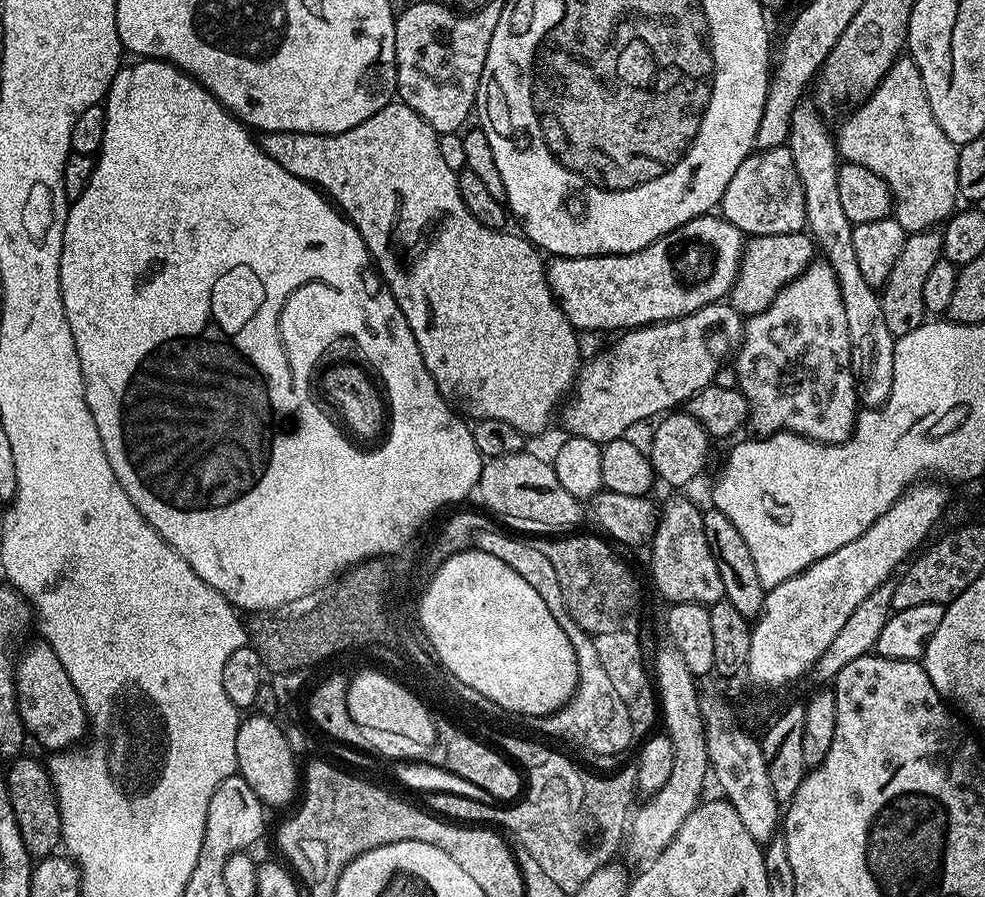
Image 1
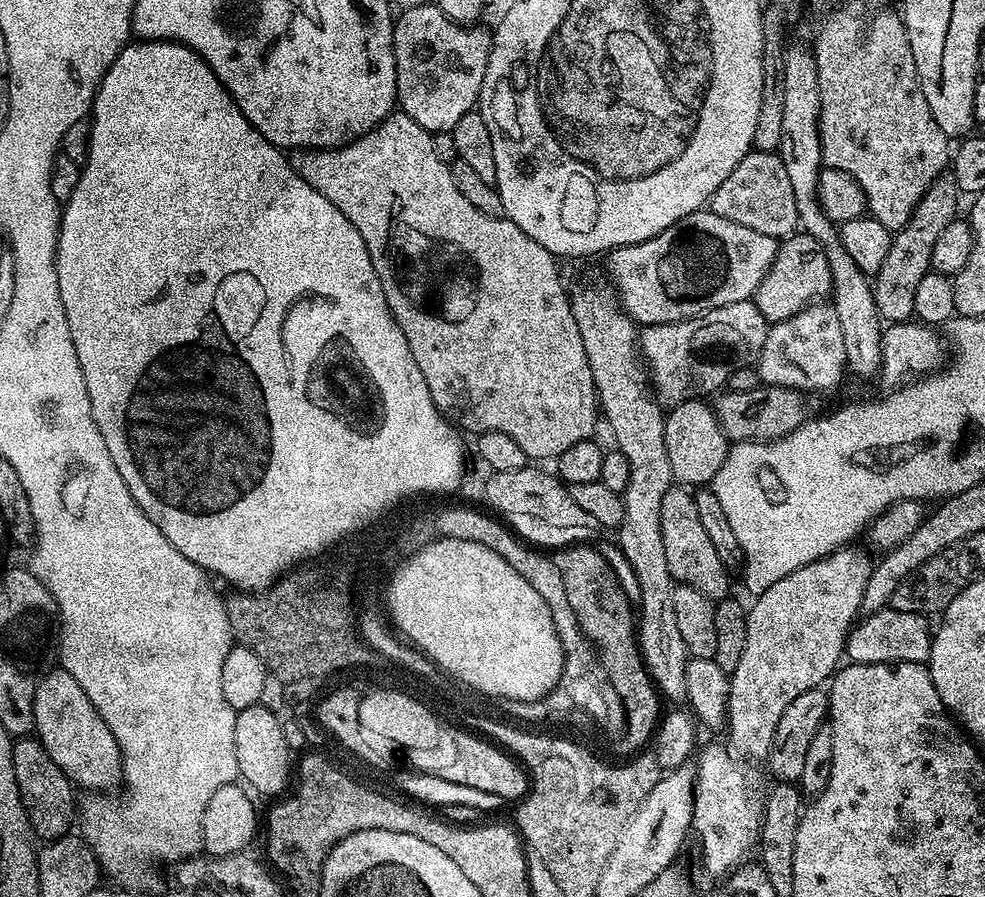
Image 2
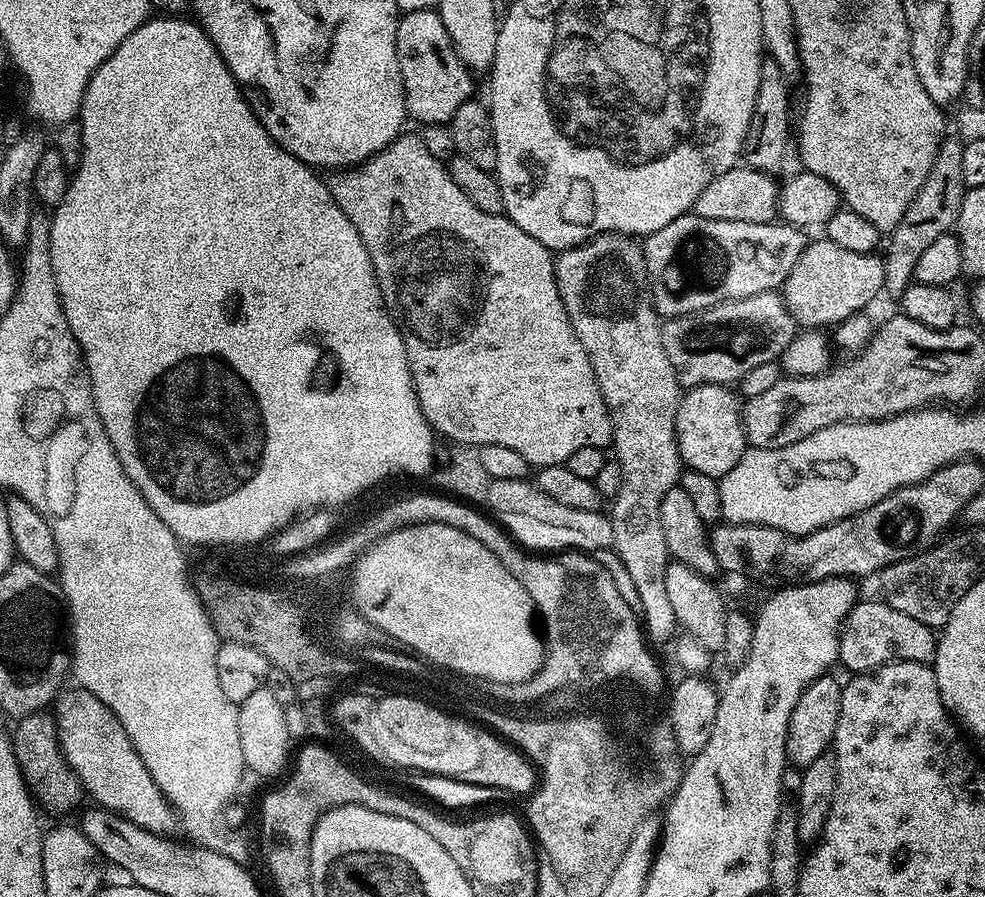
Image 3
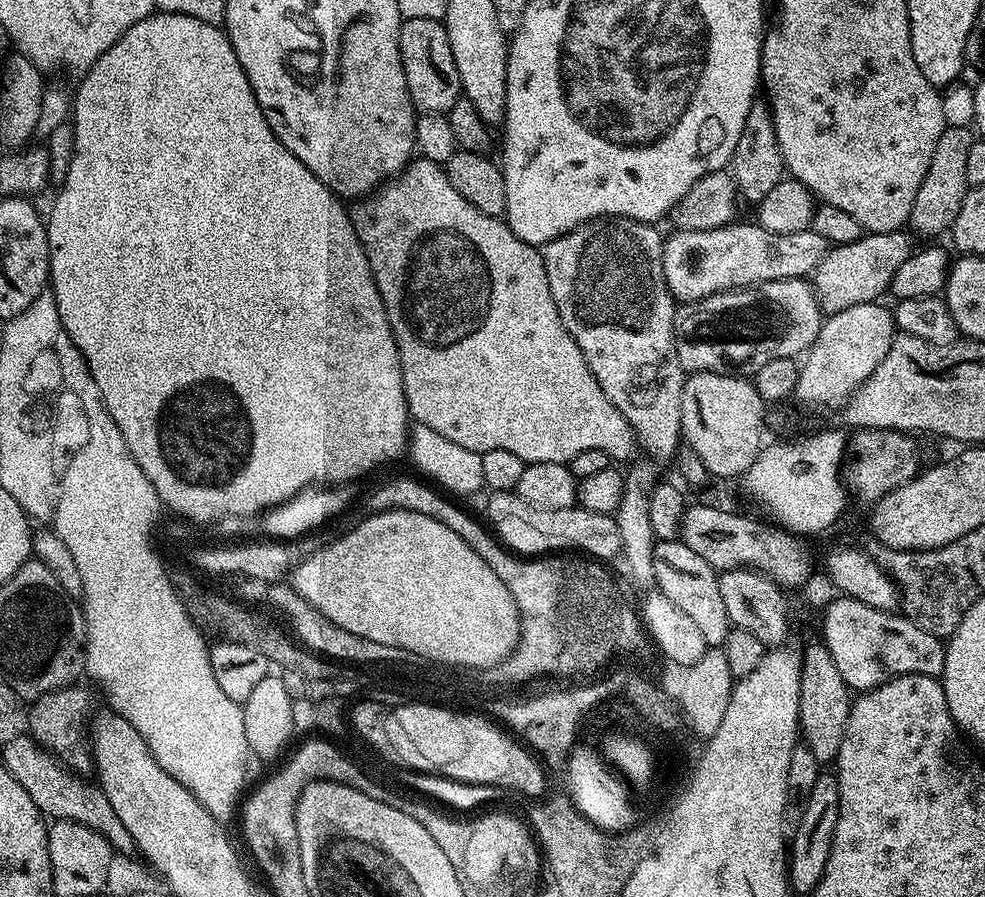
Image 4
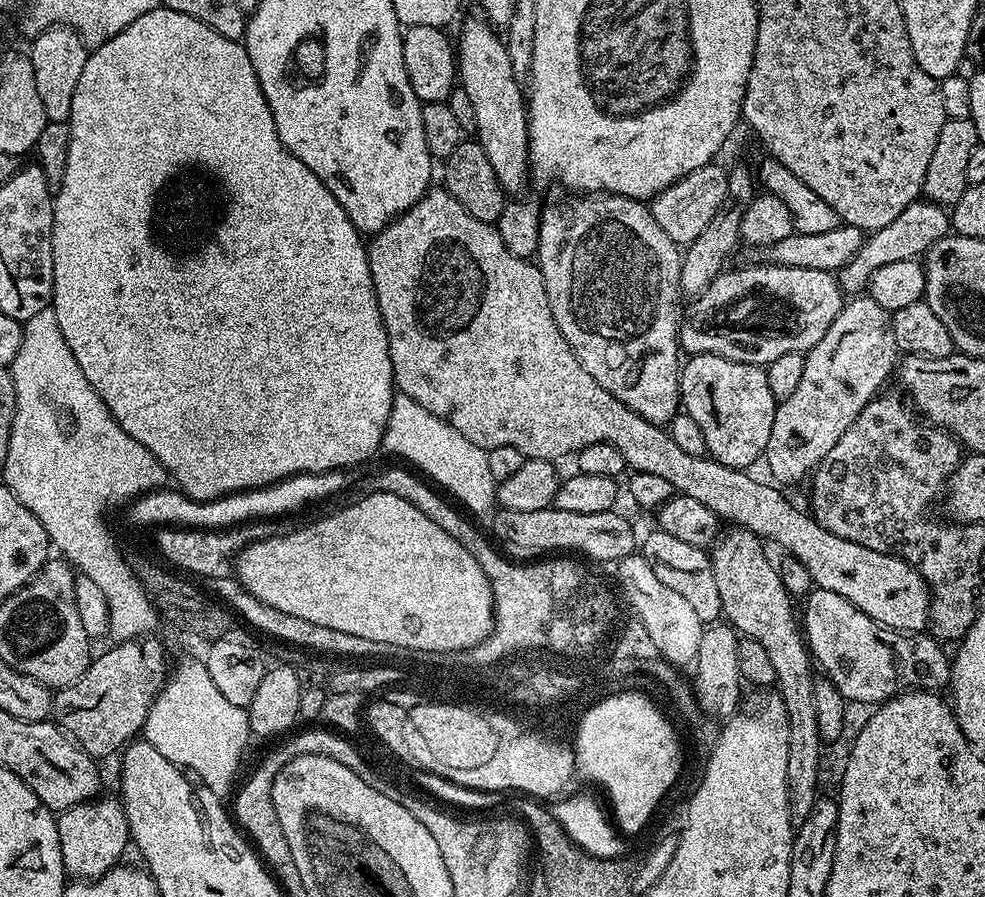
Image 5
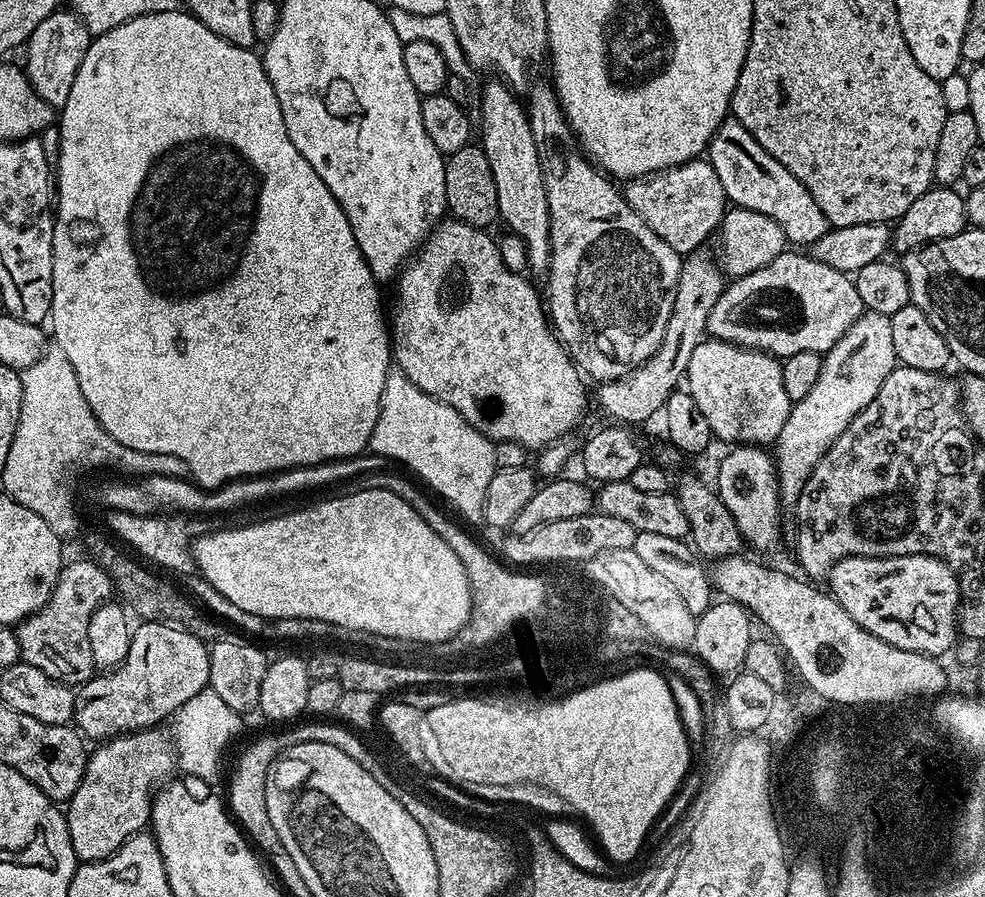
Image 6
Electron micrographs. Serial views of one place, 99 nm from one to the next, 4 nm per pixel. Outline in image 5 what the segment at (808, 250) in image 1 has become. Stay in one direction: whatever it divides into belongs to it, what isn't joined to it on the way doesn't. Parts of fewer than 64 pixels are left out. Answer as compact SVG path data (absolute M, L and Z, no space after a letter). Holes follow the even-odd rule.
M923 198L915 200L910 206L906 206L906 210L902 210L902 214L898 214L898 218L894 218L890 226L871 233L858 250L858 254L850 258L850 262L846 262L846 266L840 269L838 279L841 292L863 293L876 270L890 262L906 262L923 257L929 248L934 247L940 239L949 235L949 232L950 216L941 205Z

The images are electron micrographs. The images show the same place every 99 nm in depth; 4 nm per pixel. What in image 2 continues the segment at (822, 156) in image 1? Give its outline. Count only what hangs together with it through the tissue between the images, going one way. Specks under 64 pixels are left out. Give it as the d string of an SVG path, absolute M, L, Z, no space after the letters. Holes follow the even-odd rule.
M789 43L784 49L786 58L786 82L782 82L782 138L778 155L782 158L782 166L786 166L786 175L790 178L790 186L794 189L794 202L798 206L799 227L813 236L818 243L824 247L826 262L830 262L830 278L832 279L832 291L830 293L830 303L836 309L838 322L842 325L842 342L846 345L847 371L856 376L875 377L880 371L882 362L882 338L884 328L878 314L878 306L874 302L872 293L873 281L869 273L858 270L854 266L854 258L846 254L846 246L842 246L837 225L833 224L822 210L820 199L818 198L818 178L820 170L824 167L822 158L822 142L820 141L820 107L822 106L822 94L818 90L818 66L816 57L812 54L812 49L807 43Z

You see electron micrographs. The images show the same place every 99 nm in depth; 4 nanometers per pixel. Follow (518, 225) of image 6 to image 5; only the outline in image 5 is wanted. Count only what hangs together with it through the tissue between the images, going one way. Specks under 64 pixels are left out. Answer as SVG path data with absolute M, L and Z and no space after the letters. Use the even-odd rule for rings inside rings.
M487 19L468 20L460 28L460 44L458 40L458 84L466 90L470 103L474 106L474 122L476 123L475 139L486 150L486 158L490 158L490 166L494 166L494 174L498 174L498 182L505 193L520 192L524 183L529 183L528 167L528 106L526 92L522 82L514 78L514 70L510 62L510 54L506 50L504 40L495 27Z

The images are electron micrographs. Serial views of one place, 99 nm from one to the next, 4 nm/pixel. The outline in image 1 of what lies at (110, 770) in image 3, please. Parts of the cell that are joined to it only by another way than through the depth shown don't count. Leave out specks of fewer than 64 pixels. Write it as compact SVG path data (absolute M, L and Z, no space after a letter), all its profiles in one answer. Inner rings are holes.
M39 643L30 645L24 657L15 661L20 717L25 733L29 737L36 736L42 747L52 748L48 750L68 750L85 739L88 715L78 690L74 690L74 682L70 682L70 674L66 674L66 666L58 662L58 654L54 654L48 643Z

